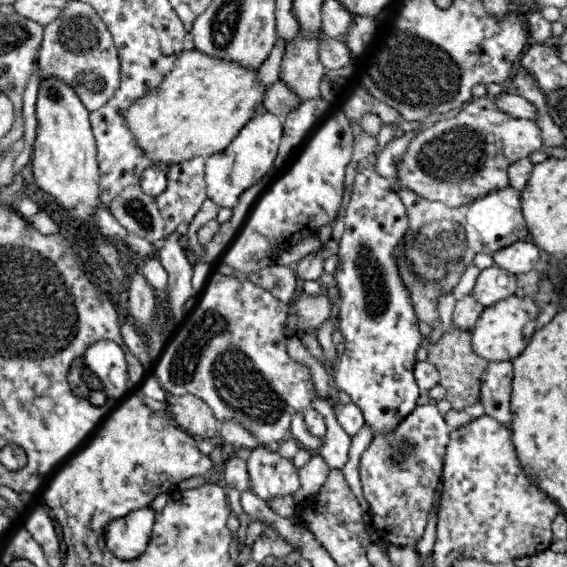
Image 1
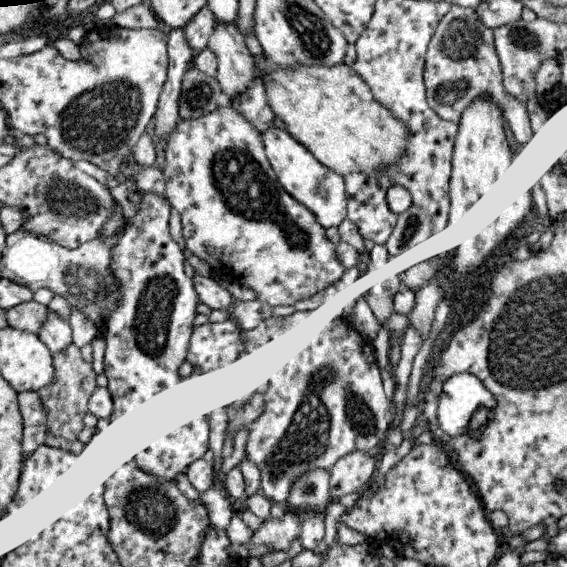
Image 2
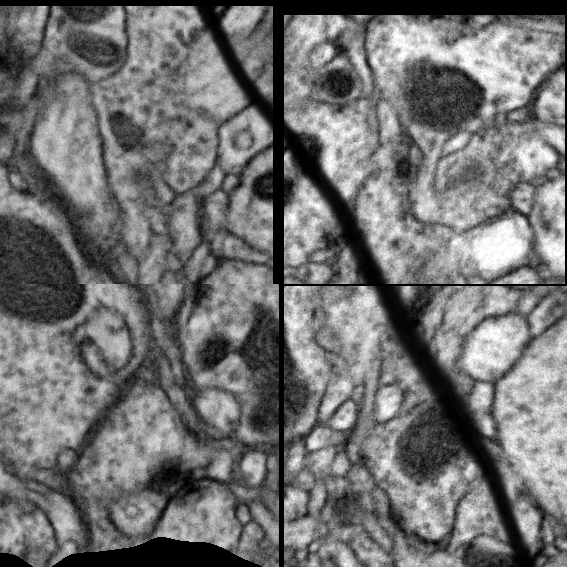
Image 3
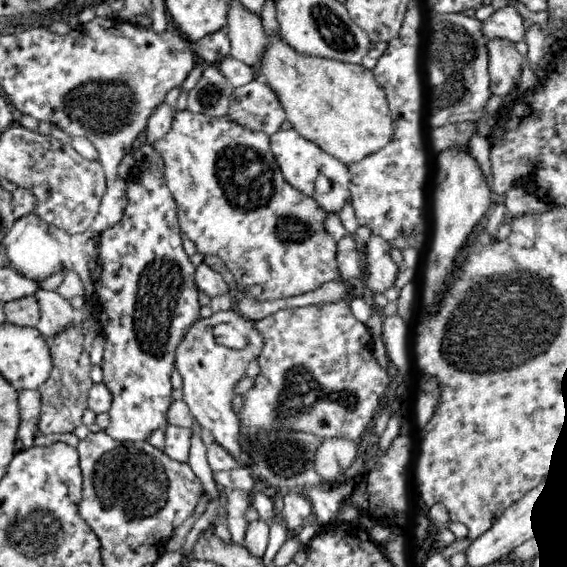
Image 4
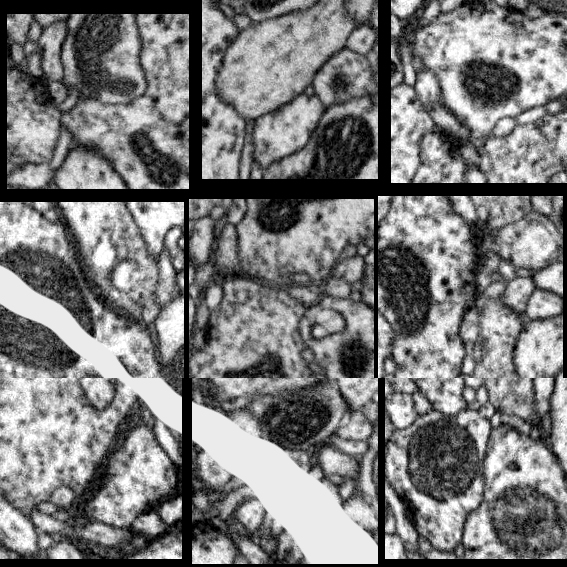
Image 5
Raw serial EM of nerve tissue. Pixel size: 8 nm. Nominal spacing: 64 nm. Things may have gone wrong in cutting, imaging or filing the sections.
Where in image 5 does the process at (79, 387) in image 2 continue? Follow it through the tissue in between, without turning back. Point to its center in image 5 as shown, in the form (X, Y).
(507, 379)

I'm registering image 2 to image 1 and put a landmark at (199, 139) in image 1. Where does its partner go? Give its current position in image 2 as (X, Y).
(351, 159)

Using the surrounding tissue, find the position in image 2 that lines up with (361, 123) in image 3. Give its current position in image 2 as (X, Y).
(170, 139)

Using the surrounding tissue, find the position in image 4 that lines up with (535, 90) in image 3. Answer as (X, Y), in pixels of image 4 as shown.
(9, 96)

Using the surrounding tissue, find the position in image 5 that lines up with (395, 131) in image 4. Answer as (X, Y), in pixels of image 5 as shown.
(208, 89)

